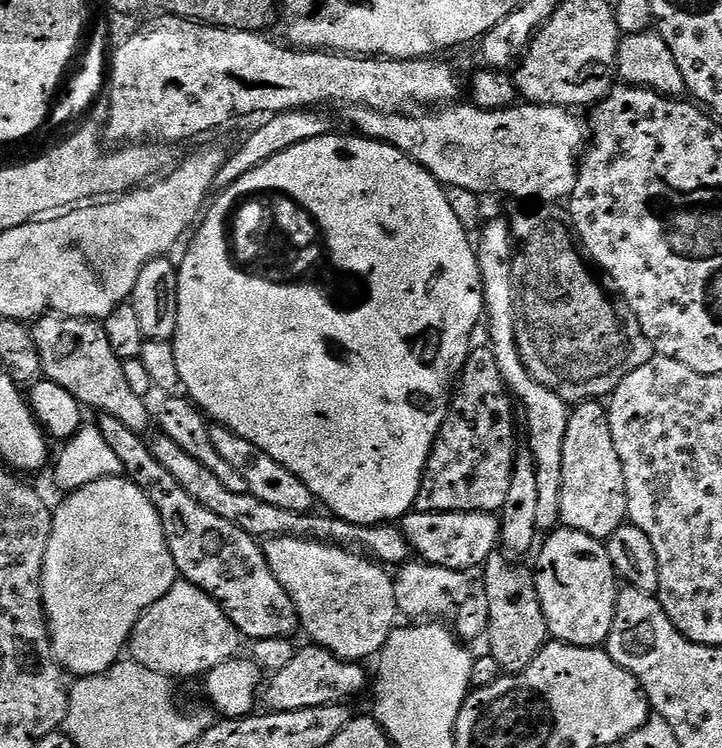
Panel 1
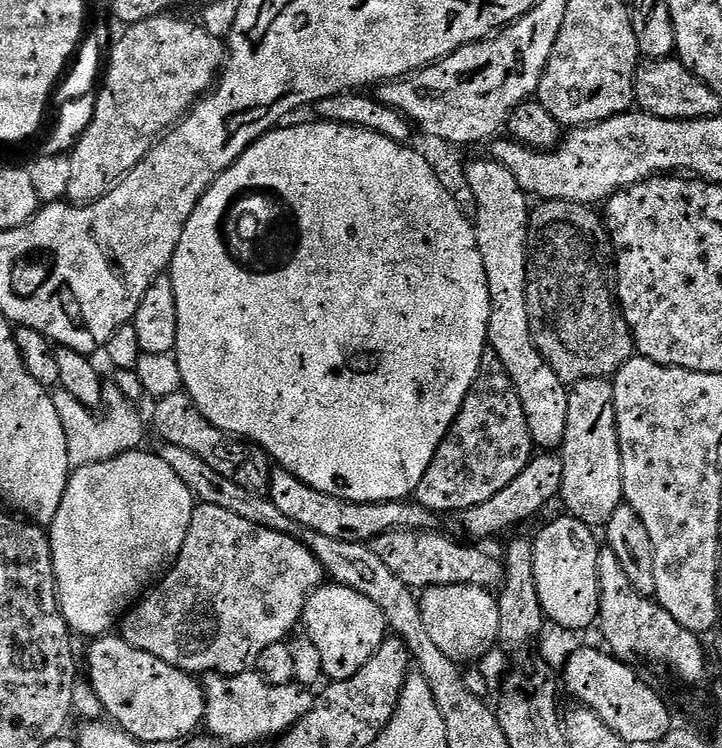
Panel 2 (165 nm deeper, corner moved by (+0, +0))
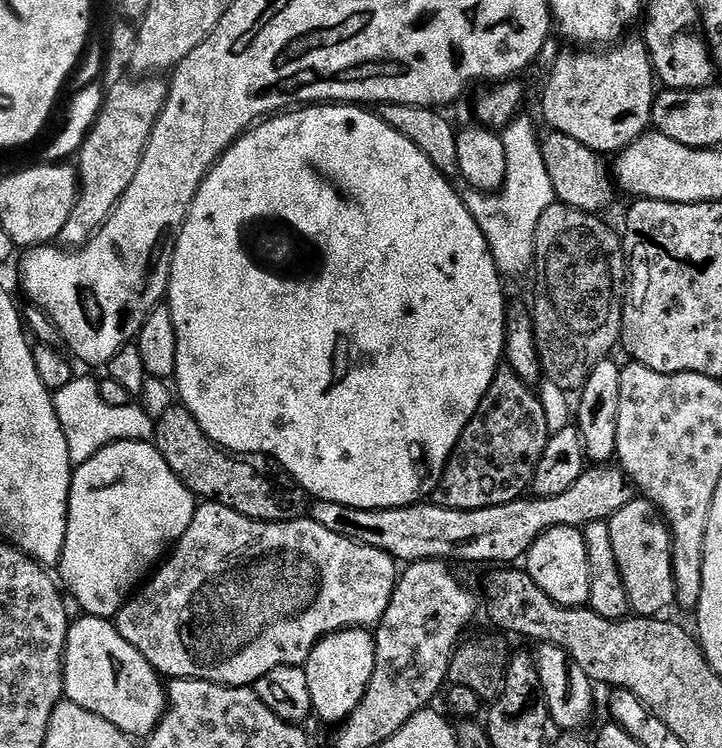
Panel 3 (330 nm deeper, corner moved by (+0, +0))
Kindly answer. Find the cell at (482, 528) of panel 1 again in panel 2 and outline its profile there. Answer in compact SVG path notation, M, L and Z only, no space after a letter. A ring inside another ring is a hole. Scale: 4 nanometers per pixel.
M544 450L533 455L526 470L522 470L522 474L518 474L518 478L514 478L514 482L510 482L506 490L498 490L498 494L494 494L490 502L482 502L482 506L474 506L462 513L464 528L473 536L471 539L476 542L492 540L495 536L500 536L503 532L508 532L511 528L526 523L531 516L538 515L552 499L555 501L559 497L563 465L563 455L555 451Z

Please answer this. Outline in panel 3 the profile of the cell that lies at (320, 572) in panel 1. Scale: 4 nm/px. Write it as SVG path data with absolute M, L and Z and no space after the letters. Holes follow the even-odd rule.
M344 628L322 637L314 650L310 650L308 661L302 665L315 719L325 720L331 726L347 720L366 694L375 661L376 637L367 628Z

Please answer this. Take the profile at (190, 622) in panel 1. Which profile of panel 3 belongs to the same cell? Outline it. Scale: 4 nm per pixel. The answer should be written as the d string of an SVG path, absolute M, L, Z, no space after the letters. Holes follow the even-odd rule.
M201 503L186 534L182 534L182 538L176 541L163 563L147 577L143 587L124 601L114 617L114 623L122 638L126 638L130 646L137 648L161 677L172 680L209 680L215 684L229 684L232 688L247 688L275 667L304 665L308 661L310 650L314 650L322 637L344 629L344 538L342 534L330 534L330 530L318 526L318 522L310 518L279 522L251 520L221 504Z

